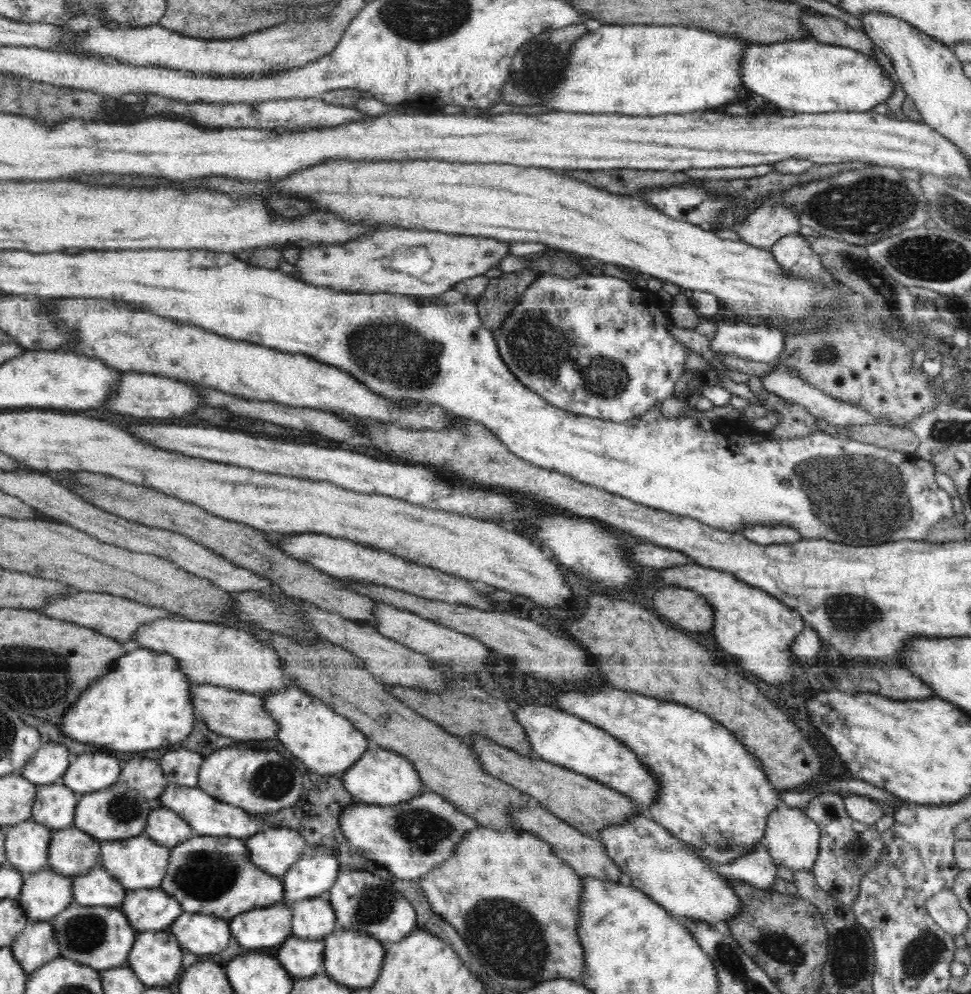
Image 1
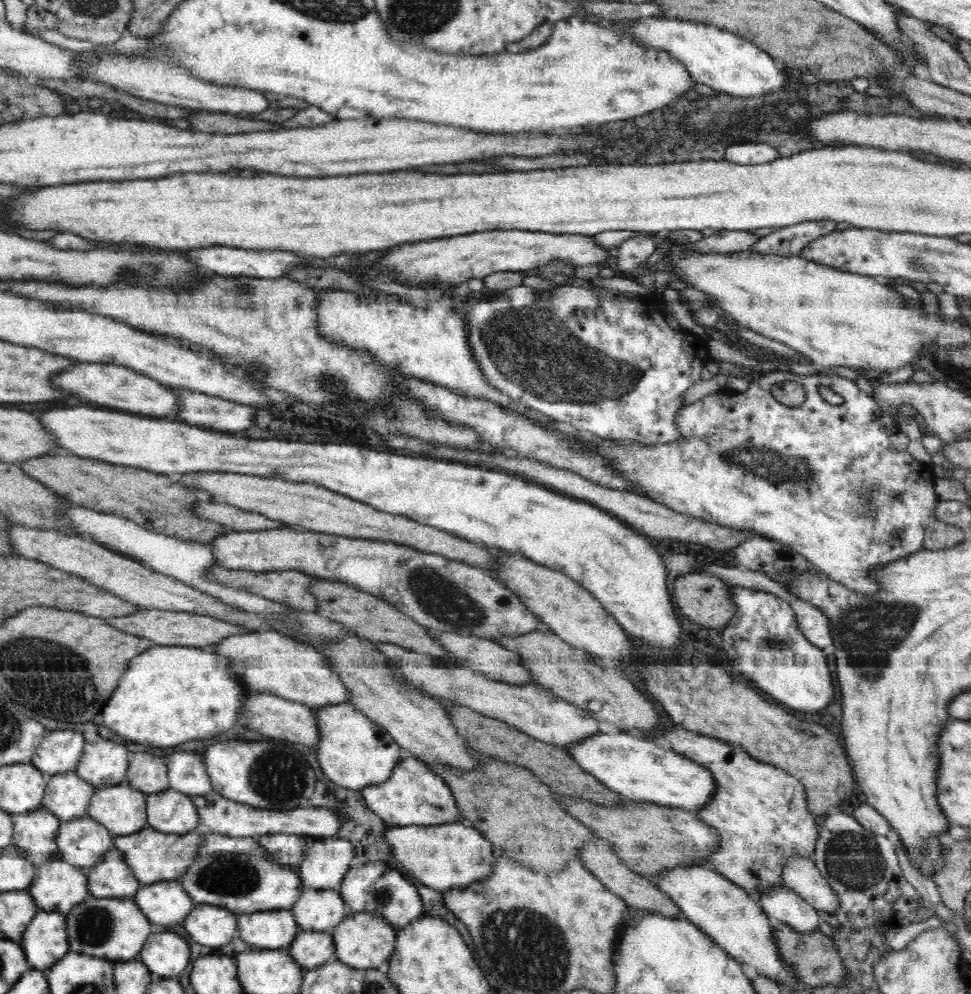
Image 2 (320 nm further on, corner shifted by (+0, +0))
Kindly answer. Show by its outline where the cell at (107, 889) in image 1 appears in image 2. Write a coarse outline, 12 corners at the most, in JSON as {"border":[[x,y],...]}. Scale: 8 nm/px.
{"border":[[116,848],[86,870],[96,898],[132,898],[140,887]]}

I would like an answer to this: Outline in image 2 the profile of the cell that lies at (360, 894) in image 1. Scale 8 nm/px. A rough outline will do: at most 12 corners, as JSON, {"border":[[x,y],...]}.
{"border":[[382,862],[352,866],[347,912],[395,928],[424,915],[416,886]]}

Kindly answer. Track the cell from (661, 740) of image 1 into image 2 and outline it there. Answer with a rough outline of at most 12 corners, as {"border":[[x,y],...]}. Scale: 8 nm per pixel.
{"border":[[662,729],[716,781],[707,864],[747,893],[812,857],[804,785],[740,747]]}

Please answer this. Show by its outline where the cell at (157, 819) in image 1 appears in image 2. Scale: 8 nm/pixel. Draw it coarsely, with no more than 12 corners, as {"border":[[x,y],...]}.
{"border":[[147,795],[148,827],[183,835],[201,828],[191,796]]}

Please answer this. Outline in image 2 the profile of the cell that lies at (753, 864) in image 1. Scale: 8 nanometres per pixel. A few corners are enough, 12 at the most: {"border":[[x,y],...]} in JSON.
{"border":[[779,885],[760,896],[770,924],[801,934],[820,914],[796,891]]}

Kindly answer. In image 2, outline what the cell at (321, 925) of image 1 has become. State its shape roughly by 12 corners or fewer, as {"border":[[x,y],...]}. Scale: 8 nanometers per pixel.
{"border":[[306,888],[291,911],[300,930],[327,932],[348,914],[334,889]]}

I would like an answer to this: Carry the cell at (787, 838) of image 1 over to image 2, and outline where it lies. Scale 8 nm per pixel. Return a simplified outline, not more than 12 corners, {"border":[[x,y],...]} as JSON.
{"border":[[792,856],[781,884],[817,911],[836,915],[840,899],[813,857]]}

